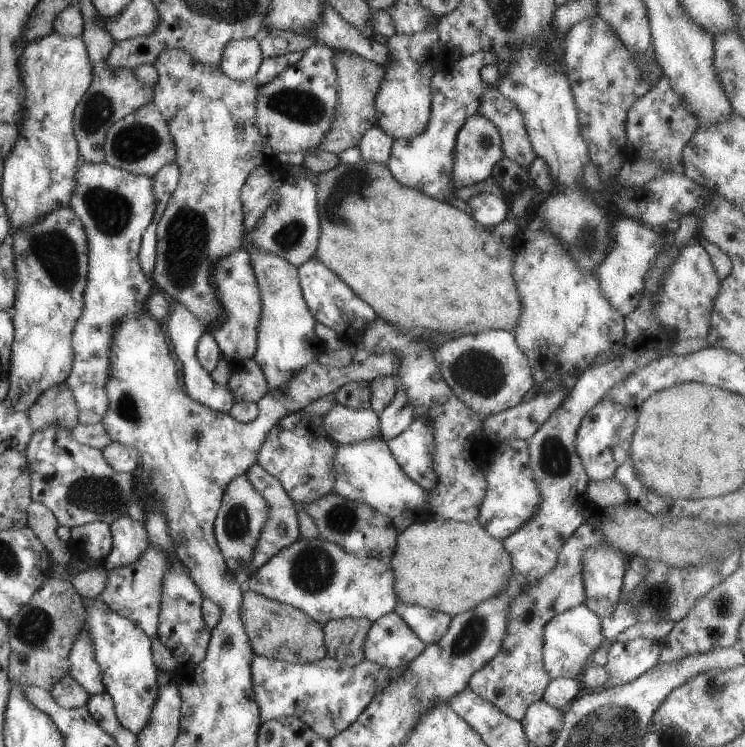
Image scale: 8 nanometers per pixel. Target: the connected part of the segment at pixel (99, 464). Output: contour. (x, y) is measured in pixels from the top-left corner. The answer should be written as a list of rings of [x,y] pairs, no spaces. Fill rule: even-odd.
[[[52,425],[42,430],[35,430],[25,453],[31,470],[31,498],[52,511],[60,525],[66,525],[71,529],[92,521],[112,524],[120,516],[128,514],[127,510],[134,500],[136,502],[139,500],[132,489],[132,473],[114,470],[114,467],[110,466],[103,457],[103,450],[81,445],[72,438],[71,429]]]

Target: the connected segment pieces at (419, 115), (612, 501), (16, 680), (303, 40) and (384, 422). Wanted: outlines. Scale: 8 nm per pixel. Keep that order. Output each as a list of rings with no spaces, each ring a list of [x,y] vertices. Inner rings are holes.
[[[436,27],[414,34],[394,33],[388,39],[389,62],[375,98],[377,124],[394,140],[411,139],[426,130],[431,117],[430,79],[434,74],[434,58],[440,52],[440,38]]]
[[[615,476],[601,481],[589,481],[587,497],[592,507],[607,510],[630,500],[626,487]]]
[[[45,577],[43,585],[34,593],[34,596],[8,621],[11,644],[9,679],[12,685],[40,687],[46,692],[51,692],[54,685],[69,674],[70,661],[68,658],[71,653],[71,644],[74,639],[77,639],[76,630],[84,626],[87,615],[85,602],[86,599],[76,592],[70,580]]]
[[[293,30],[270,31],[259,43],[264,57],[277,57],[292,51],[303,53],[314,46],[318,40],[312,37],[304,37]]]
[[[394,374],[393,377],[398,384],[394,398],[379,413],[381,438],[386,443],[402,434],[415,419],[413,404],[409,401],[405,388],[400,387],[399,376]]]

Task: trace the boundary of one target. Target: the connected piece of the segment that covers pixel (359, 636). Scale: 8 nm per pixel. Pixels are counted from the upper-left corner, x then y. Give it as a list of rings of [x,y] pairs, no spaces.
[[[354,617],[327,622],[323,626],[327,656],[348,666],[362,662],[365,659],[365,640],[372,623],[367,618]]]

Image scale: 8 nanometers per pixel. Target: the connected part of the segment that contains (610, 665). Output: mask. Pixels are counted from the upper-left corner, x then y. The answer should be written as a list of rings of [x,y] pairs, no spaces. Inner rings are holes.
[[[644,637],[613,642],[603,663],[609,674],[608,684],[615,687],[638,678],[659,663],[659,656],[658,643]]]

